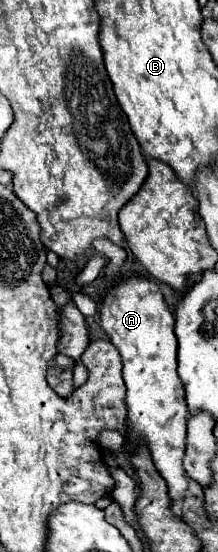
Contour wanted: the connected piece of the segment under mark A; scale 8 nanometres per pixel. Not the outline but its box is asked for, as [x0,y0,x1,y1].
[100,277,188,503]

